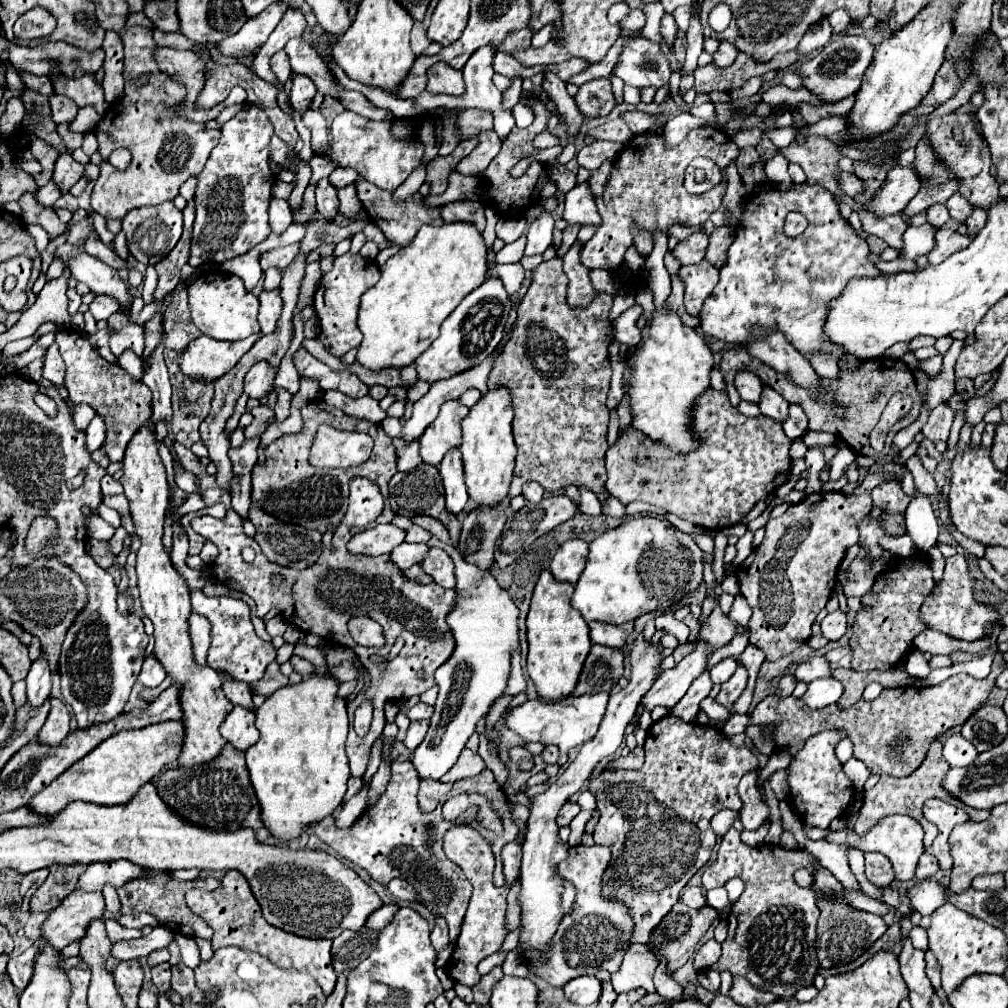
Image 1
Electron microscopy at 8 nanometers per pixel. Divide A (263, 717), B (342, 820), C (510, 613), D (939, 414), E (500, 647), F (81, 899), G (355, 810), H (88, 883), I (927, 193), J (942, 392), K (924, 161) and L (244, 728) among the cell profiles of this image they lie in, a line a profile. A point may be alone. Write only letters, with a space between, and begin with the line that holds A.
A
B G
C E
D
F
H
I K
J
L

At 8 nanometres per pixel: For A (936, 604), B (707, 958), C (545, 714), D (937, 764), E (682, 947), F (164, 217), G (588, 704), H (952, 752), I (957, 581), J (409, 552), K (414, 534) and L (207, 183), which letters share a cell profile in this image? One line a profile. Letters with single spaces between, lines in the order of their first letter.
A I
B
C G
D
E
F
H
J
K
L

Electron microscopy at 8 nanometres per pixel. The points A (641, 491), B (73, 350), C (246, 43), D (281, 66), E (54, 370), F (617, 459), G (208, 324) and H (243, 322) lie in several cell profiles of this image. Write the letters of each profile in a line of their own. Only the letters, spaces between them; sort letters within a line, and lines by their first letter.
A F
B
C
D
E
G H

